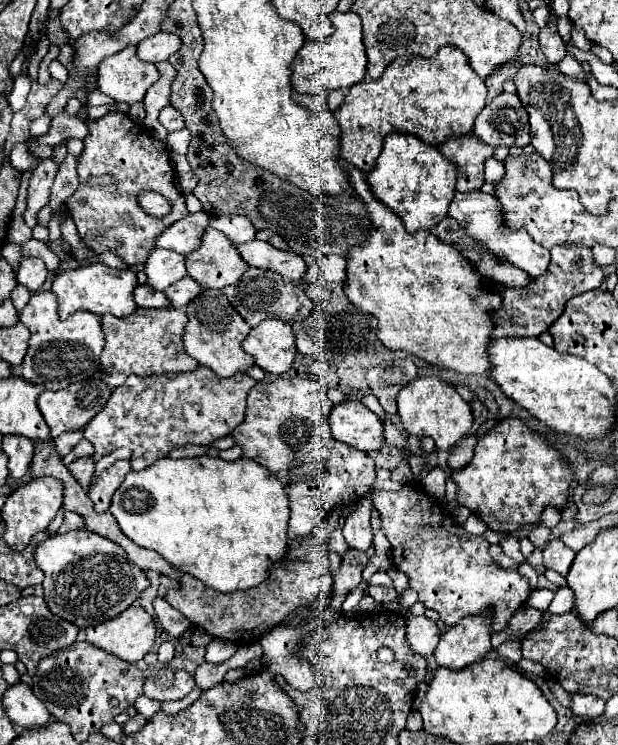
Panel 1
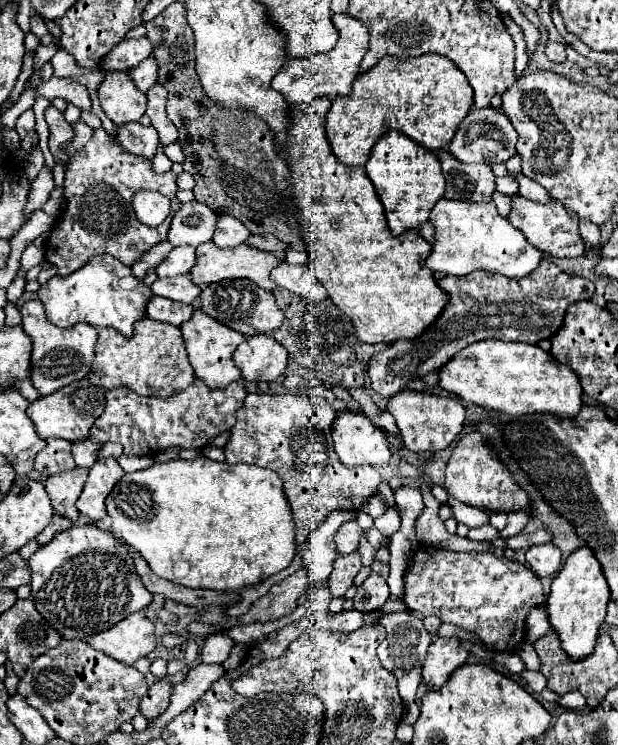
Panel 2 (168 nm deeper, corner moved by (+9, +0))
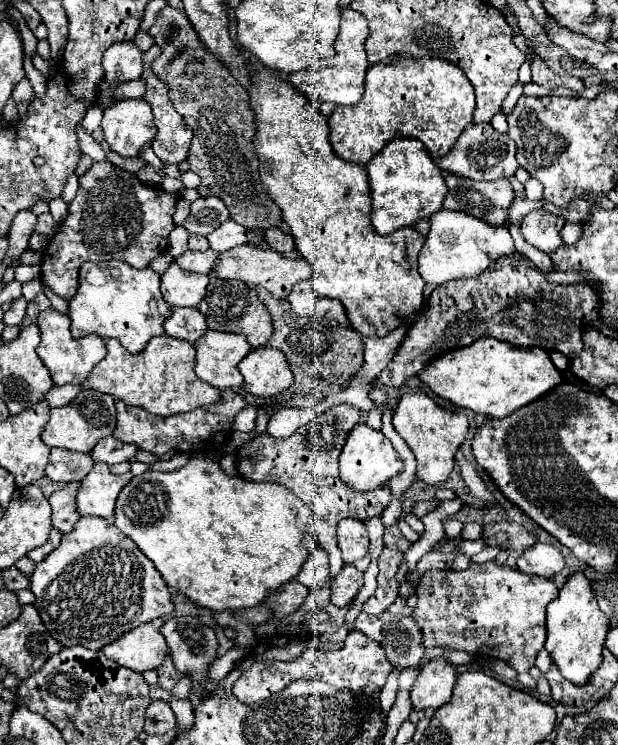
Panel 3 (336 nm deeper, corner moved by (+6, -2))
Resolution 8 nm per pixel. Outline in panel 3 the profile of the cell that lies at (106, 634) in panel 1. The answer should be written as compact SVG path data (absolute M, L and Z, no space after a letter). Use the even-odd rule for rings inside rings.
M148 622L108 644L102 652L120 666L126 666L134 672L146 672L162 666L164 658L168 656L168 646L160 630Z

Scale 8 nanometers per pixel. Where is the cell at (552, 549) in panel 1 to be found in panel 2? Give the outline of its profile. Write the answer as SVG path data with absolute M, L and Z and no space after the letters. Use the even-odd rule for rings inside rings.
M555 544L531 546L525 558L527 558L527 566L537 576L553 576L561 570L561 550Z

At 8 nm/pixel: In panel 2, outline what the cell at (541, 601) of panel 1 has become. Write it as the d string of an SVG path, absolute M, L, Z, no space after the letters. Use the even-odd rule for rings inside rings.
M545 606L533 608L527 618L527 638L533 644L535 638L541 638L549 630L549 618L545 614Z

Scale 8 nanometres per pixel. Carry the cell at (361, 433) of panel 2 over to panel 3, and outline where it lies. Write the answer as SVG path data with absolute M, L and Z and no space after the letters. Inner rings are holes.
M358 424L350 434L340 454L340 480L358 492L370 492L382 488L402 470L402 460L394 450L392 442L380 432L372 430L366 424Z

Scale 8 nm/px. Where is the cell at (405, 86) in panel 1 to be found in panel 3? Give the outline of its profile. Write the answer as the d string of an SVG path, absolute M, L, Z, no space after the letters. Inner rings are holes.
M392 56L386 58L366 72L366 92L362 100L354 106L336 106L332 116L328 118L330 124L330 144L334 152L348 162L366 164L370 158L374 158L384 144L388 144L394 138L416 138L420 140L430 156L434 160L440 160L458 140L462 130L472 124L472 112L474 112L474 92L472 84L468 84L468 78L460 68L454 64L448 64L446 60L434 60L434 58L406 58L406 56Z

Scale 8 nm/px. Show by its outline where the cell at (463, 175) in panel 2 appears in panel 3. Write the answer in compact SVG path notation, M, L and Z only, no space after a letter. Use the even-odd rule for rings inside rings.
M446 174L446 186L446 210L466 212L488 224L508 224L508 208L514 200L510 180L500 178L496 182L474 182L456 174Z

